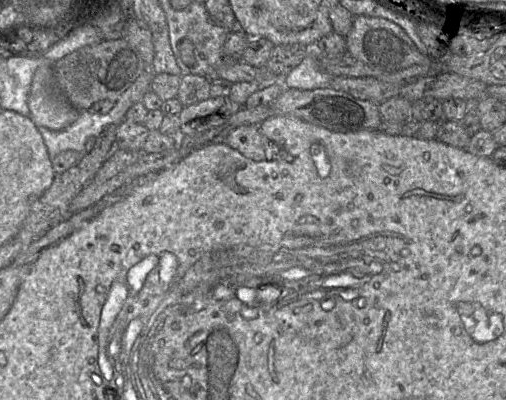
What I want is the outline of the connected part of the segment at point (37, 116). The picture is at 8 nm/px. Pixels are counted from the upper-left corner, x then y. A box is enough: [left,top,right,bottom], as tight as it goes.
[28,61,79,130]

